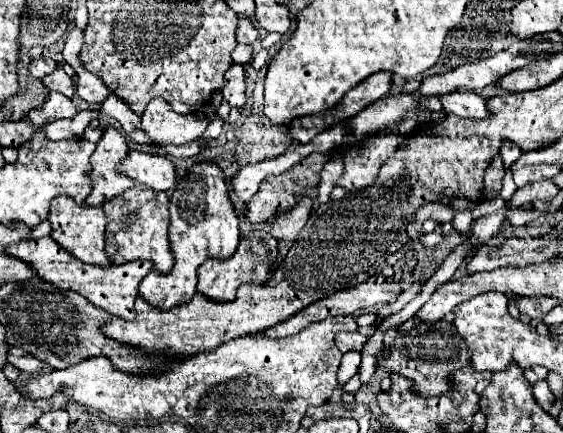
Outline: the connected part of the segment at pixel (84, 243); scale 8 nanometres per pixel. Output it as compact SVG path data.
M59 196L51 202L51 212L49 212L49 222L51 222L51 238L59 242L61 248L65 248L69 254L79 258L85 264L93 266L107 266L109 258L105 256L105 224L107 218L103 214L103 208L99 206L77 206L71 198Z

